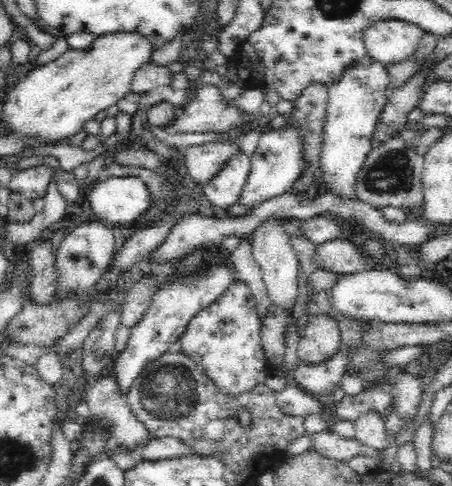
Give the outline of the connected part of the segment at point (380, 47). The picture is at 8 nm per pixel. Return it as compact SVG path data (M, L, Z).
M382 20L365 28L367 55L382 65L402 63L416 50L425 32L404 20Z

